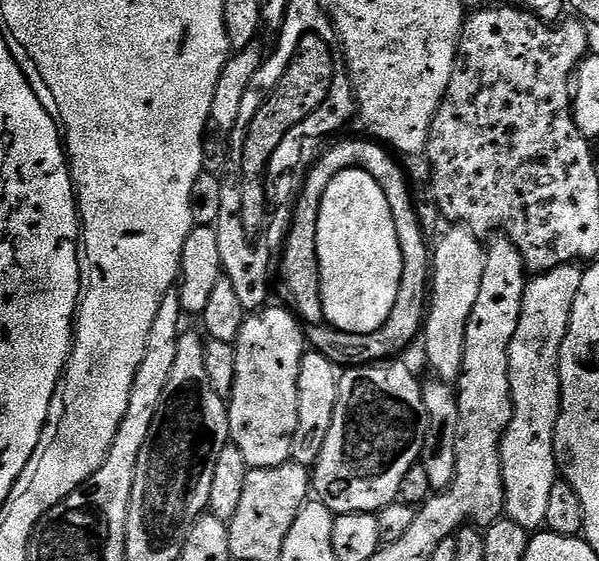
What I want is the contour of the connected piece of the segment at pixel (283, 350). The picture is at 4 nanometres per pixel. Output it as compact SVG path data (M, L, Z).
M267 306L247 315L234 344L234 386L228 393L230 438L240 454L244 454L247 469L280 466L291 459L292 438L296 434L296 422L300 414L300 362L308 351L301 327L303 325L293 311L285 312L282 308Z

